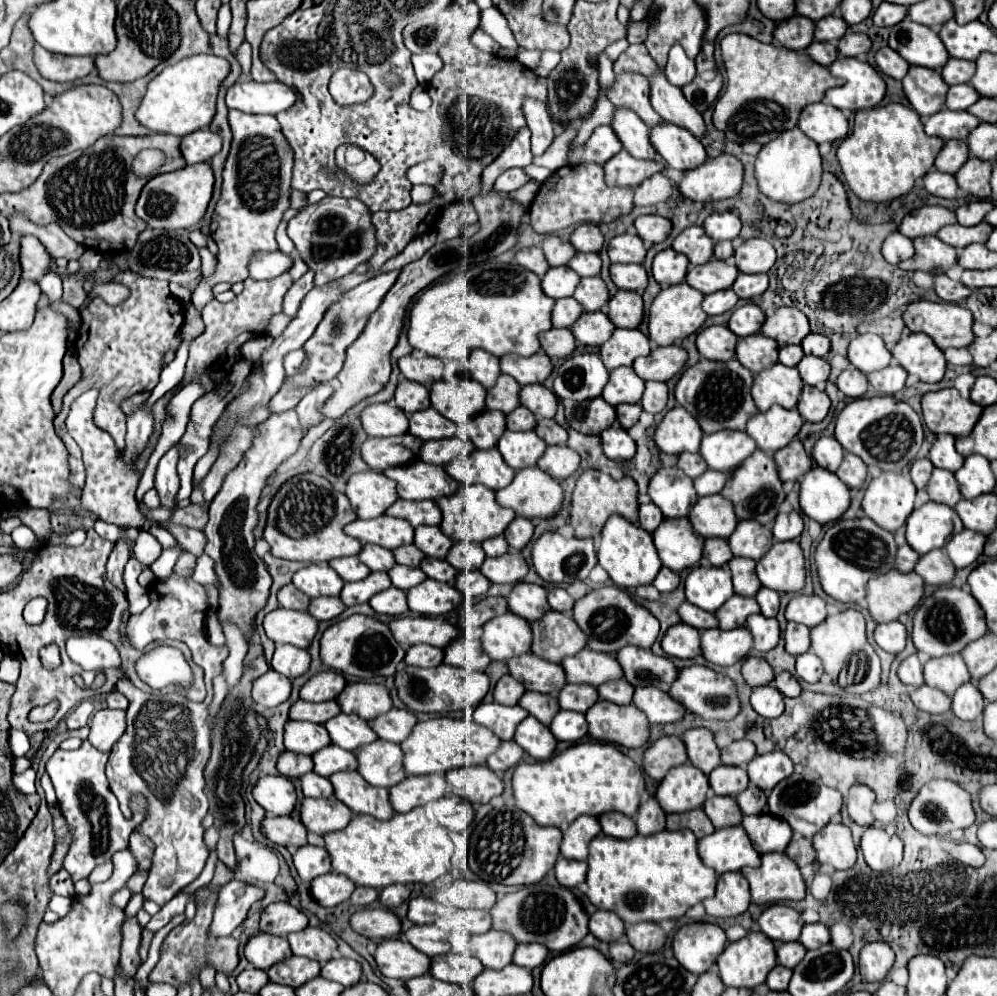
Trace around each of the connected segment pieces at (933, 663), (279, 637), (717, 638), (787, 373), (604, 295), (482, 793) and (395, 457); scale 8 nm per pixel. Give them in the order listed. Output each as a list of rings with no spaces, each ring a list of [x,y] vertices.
[[[947,655],[941,659],[929,659],[925,663],[923,671],[925,671],[925,683],[929,687],[941,689],[949,697],[955,693],[955,689],[959,685],[971,681],[969,669],[967,669],[961,655]]]
[[[283,607],[271,611],[263,619],[269,639],[307,649],[317,633],[317,621],[307,611],[287,611]]]
[[[737,627],[731,631],[705,629],[701,633],[703,657],[715,665],[733,665],[741,661],[753,647],[753,637],[747,627]]]
[[[775,363],[773,367],[755,375],[751,395],[759,411],[767,411],[771,405],[793,409],[801,393],[801,377],[795,367]]]
[[[585,277],[579,281],[573,297],[583,305],[583,309],[599,311],[607,303],[609,291],[601,277]]]
[[[487,765],[451,769],[445,773],[445,777],[451,785],[451,791],[473,805],[489,803],[493,797],[503,793],[503,781]]]
[[[409,433],[401,437],[369,437],[361,445],[361,457],[371,469],[387,469],[417,459],[421,441]]]

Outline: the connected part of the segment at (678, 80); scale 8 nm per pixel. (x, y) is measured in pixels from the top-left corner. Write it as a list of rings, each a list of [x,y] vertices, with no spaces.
[[[675,45],[671,49],[669,61],[665,65],[665,75],[677,87],[683,87],[689,81],[693,81],[693,77],[695,77],[695,61],[685,55],[681,45]]]

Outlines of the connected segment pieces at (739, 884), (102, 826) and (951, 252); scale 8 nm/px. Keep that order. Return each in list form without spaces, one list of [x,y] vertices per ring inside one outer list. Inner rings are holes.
[[[735,871],[717,877],[715,895],[705,899],[703,905],[711,917],[735,917],[747,911],[749,901],[749,883],[739,871]]]
[[[83,741],[83,745],[75,751],[63,751],[57,749],[51,759],[47,761],[47,775],[53,781],[53,787],[57,791],[59,807],[63,809],[63,815],[67,823],[73,827],[73,843],[69,847],[69,853],[65,857],[63,867],[69,871],[73,881],[79,881],[83,877],[89,877],[91,869],[97,865],[103,865],[117,853],[119,849],[125,849],[129,843],[129,835],[135,831],[137,823],[133,819],[125,819],[119,801],[109,789],[109,781],[105,775],[109,755],[103,751],[97,751],[89,741]],[[83,795],[91,795],[93,801],[83,801]],[[99,801],[99,807],[95,803]]]
[[[917,237],[913,239],[915,255],[899,263],[903,271],[927,271],[927,273],[945,273],[953,263],[957,263],[955,247],[945,245],[937,237]]]

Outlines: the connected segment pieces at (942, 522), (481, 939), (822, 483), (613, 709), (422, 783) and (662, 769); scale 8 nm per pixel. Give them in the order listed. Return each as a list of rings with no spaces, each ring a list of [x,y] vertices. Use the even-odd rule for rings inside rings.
[[[933,501],[915,509],[907,519],[907,543],[925,555],[937,547],[943,547],[953,533],[955,511],[949,505],[937,505]]]
[[[495,929],[469,939],[469,951],[489,969],[503,969],[509,965],[515,945],[513,935]]]
[[[811,469],[801,479],[799,503],[809,519],[825,525],[837,521],[849,507],[849,487],[827,469]]]
[[[597,701],[587,713],[589,735],[597,741],[641,747],[649,739],[649,721],[635,705],[613,705],[611,701]]]
[[[417,775],[407,777],[405,781],[397,783],[389,789],[389,801],[397,813],[411,811],[413,807],[427,805],[429,801],[437,801],[445,795],[447,783],[443,775]]]
[[[665,735],[659,737],[653,745],[649,745],[647,751],[643,753],[643,771],[651,779],[661,781],[671,767],[677,767],[685,761],[687,761],[687,753],[681,737]]]

